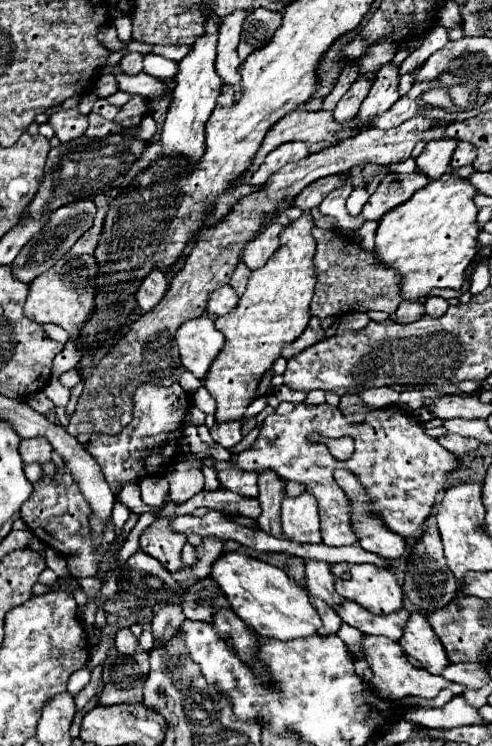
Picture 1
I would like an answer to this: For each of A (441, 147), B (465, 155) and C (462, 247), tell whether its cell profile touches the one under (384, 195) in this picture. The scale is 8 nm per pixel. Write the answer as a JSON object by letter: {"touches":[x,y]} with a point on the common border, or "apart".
{"A":{"touches":[423,173]},"B":"apart","C":{"touches":[405,201]}}

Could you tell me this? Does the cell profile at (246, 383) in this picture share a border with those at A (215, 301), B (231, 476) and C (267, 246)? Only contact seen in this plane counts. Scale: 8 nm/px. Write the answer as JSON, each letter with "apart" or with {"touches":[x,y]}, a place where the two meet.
{"A":{"touches":[231,309]},"B":"apart","C":{"touches":[273,253]}}

